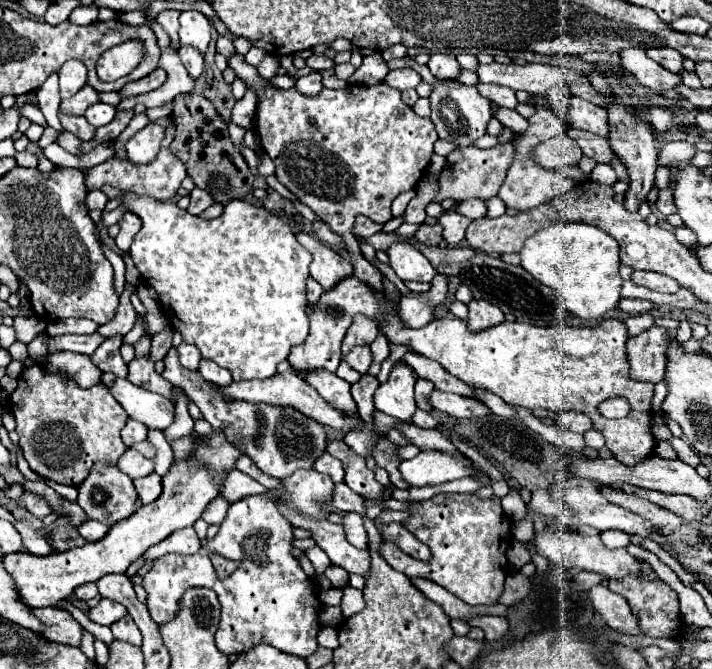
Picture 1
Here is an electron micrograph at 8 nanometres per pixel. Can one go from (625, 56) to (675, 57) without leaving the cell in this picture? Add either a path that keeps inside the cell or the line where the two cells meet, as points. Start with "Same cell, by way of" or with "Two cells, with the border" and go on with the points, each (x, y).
Two cells, with the border (645, 49), (646, 55), (656, 63), (659, 63), (664, 69), (668, 69), (672, 73), (679, 73)

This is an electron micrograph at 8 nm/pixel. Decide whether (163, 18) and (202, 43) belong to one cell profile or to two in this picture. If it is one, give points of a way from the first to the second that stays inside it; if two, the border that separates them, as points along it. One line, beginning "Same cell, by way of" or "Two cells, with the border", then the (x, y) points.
Two cells, with the border (181, 13), (179, 16), (179, 36), (181, 46)

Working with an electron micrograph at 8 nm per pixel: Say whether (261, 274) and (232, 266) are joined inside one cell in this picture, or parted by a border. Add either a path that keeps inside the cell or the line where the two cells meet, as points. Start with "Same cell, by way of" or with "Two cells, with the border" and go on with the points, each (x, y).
Same cell, by way of (260, 281), (242, 280)

